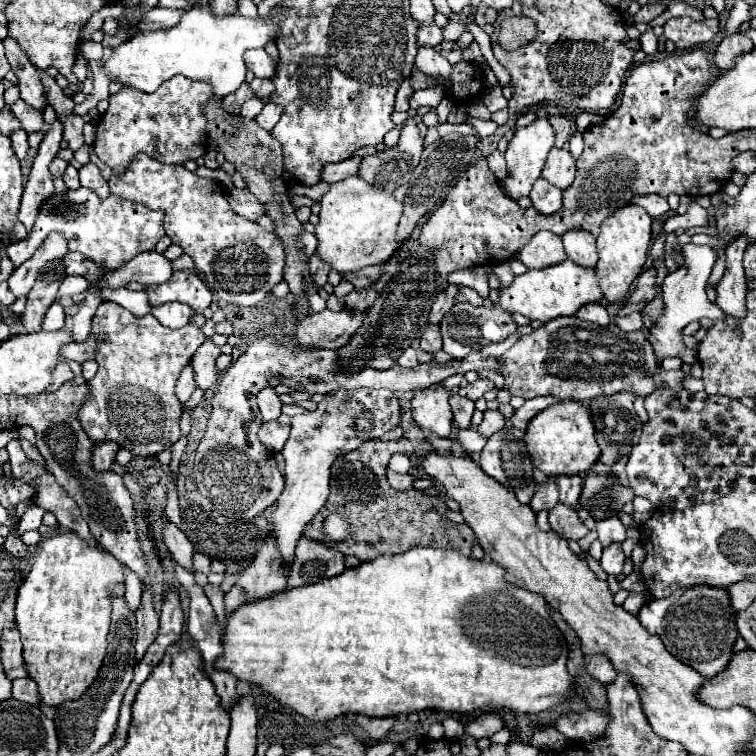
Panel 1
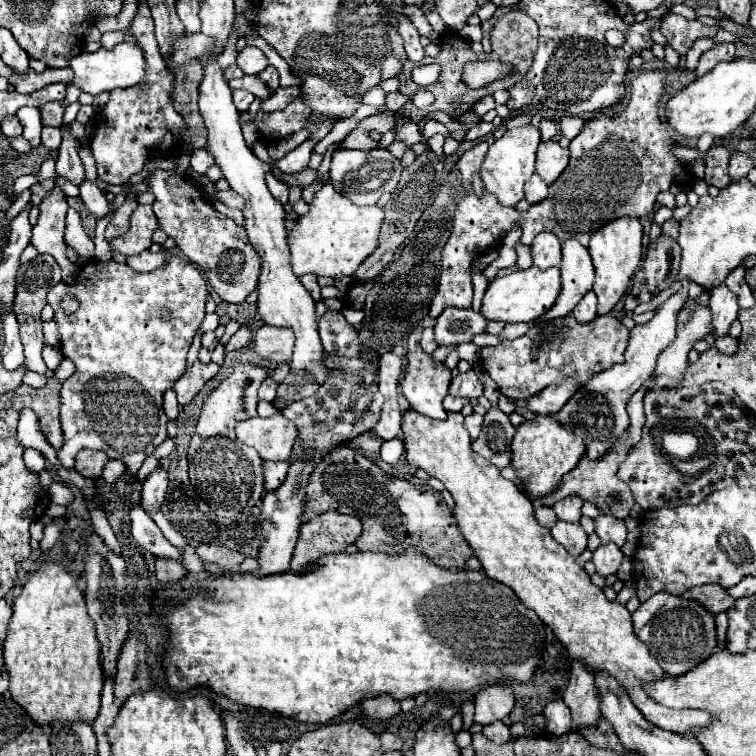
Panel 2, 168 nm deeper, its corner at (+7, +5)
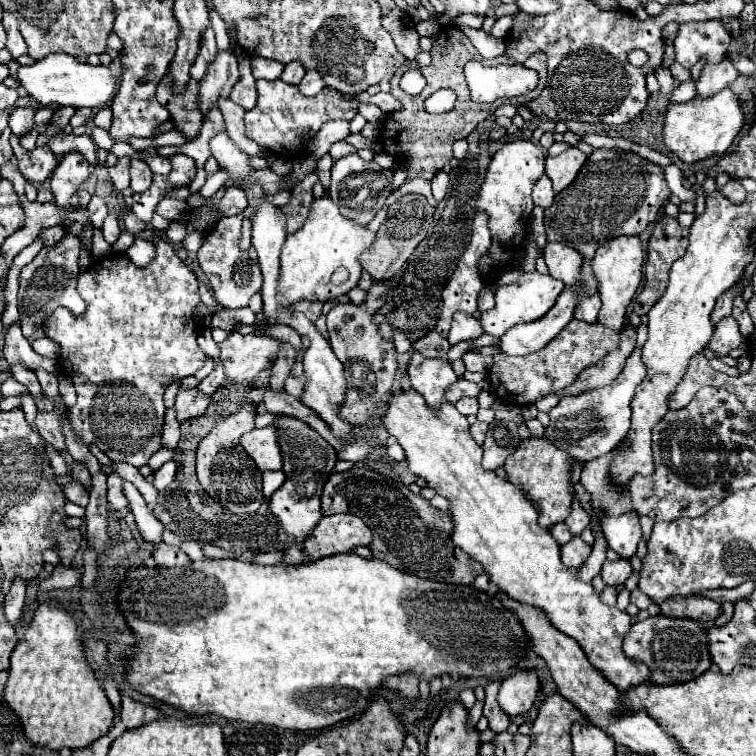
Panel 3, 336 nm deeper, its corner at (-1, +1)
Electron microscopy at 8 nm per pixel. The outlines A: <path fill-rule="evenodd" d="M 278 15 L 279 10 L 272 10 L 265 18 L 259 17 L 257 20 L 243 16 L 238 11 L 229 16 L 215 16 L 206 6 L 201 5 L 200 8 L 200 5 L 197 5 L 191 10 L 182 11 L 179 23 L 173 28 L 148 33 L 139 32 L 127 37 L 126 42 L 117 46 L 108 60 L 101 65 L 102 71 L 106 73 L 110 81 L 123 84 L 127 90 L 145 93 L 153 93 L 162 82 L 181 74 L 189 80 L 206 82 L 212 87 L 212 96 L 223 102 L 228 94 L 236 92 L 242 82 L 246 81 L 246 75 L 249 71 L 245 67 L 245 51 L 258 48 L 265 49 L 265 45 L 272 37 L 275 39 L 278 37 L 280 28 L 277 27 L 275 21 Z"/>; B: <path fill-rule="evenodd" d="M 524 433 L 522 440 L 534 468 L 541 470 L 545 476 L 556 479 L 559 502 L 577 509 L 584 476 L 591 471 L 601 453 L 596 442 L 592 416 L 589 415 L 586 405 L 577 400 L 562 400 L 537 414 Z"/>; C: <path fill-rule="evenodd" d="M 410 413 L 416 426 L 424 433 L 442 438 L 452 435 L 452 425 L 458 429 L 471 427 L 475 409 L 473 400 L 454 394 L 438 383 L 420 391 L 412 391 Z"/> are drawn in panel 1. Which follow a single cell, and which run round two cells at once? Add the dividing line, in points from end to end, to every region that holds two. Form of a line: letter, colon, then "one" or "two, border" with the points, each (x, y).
A: one
B: two, border (583, 476), (581, 474), (558, 475), (555, 478)
C: two, border (452, 393), (449, 397), (449, 404), (452, 419), (455, 423)

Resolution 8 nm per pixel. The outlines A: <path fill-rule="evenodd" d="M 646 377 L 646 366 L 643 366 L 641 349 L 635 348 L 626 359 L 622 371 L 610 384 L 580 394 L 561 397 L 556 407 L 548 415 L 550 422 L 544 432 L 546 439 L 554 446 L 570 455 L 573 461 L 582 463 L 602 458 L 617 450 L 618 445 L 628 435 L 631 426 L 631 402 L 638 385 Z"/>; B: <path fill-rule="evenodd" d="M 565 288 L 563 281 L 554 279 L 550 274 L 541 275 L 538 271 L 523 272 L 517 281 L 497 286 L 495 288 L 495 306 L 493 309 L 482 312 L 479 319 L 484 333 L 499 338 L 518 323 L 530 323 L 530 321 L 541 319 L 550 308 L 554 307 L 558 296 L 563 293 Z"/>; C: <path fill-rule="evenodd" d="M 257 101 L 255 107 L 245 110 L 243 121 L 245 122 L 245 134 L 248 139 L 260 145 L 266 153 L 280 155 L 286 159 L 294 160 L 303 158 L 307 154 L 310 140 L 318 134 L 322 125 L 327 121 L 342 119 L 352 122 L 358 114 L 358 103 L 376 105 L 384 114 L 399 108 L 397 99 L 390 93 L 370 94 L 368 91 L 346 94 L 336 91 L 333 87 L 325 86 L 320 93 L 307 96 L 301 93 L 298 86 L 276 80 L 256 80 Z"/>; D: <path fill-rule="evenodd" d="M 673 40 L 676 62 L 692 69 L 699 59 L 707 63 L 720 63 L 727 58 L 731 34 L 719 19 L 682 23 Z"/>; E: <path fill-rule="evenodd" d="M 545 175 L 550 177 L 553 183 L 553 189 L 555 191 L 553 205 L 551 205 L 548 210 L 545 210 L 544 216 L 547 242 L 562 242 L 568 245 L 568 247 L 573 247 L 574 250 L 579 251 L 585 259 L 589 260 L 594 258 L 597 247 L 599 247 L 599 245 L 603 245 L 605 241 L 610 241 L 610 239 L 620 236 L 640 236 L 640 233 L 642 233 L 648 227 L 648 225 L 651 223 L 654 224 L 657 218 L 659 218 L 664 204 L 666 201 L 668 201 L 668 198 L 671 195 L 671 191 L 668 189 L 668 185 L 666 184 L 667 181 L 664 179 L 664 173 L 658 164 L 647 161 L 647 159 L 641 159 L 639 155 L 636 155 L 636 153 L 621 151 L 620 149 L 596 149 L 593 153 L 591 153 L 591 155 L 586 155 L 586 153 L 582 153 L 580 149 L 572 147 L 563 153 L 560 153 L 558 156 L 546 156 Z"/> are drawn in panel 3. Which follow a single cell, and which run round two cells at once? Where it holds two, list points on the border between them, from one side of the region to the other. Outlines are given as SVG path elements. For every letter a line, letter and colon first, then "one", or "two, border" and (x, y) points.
A: one
B: one
C: one
D: one
E: two, border (589, 155), (575, 176), (575, 179), (555, 194)

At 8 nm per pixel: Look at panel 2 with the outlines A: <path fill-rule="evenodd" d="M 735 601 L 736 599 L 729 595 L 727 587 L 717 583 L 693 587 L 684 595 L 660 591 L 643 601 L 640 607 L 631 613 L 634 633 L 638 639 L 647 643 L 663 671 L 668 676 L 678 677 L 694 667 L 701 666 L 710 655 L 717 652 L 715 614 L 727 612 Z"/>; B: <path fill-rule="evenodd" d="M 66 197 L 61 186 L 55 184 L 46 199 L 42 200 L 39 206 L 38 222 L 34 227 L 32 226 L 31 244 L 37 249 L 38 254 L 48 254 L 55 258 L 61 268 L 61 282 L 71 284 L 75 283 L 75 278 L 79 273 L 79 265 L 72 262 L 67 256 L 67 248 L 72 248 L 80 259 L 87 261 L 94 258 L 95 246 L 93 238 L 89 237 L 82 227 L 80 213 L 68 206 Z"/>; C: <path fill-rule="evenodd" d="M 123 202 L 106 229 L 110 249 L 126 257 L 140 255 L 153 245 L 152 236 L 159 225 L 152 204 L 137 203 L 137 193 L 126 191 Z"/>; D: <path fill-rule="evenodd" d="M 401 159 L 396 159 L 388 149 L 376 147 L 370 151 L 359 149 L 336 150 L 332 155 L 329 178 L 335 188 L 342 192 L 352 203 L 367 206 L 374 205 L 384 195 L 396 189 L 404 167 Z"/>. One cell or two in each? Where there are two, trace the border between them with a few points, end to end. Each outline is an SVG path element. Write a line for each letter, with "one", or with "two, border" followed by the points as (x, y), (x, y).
A: two, border (684, 595), (697, 599), (714, 614)
B: two, border (69, 207), (66, 212), (67, 217), (64, 220), (63, 229), (63, 241), (68, 247)
C: two, border (138, 203), (130, 212), (126, 229), (114, 235), (109, 242)
D: one

